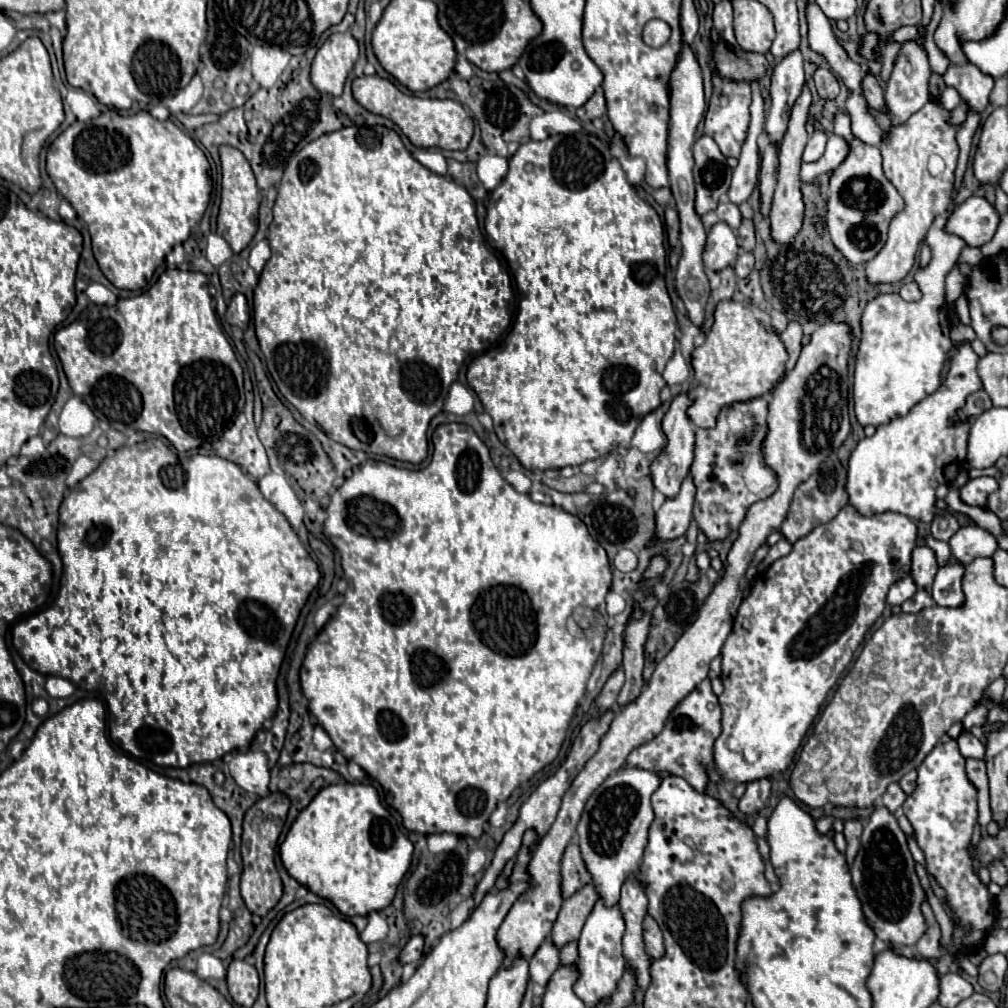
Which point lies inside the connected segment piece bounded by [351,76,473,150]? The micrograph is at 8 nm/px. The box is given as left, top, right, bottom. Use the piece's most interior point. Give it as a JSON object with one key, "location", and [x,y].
{"location":[428,122]}

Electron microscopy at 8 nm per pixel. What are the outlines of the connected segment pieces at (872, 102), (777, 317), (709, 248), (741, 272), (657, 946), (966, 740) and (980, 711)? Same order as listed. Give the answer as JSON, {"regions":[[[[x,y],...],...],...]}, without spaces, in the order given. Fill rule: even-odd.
{"regions":[[[[867,72],[867,74],[863,76],[861,88],[863,88],[863,96],[865,96],[865,100],[867,100],[867,104],[869,104],[871,108],[875,108],[877,112],[885,110],[883,90],[881,90],[881,86],[877,84],[877,80],[875,80],[875,76],[873,76],[873,74],[869,74],[869,72]]],[[[773,310],[773,312],[771,312],[771,324],[773,324],[773,330],[775,330],[777,334],[781,334],[781,332],[787,328],[789,320],[787,320],[787,316],[785,316],[783,312]]],[[[717,222],[713,224],[709,236],[707,236],[707,244],[705,244],[705,252],[703,252],[703,262],[709,270],[723,270],[725,266],[731,266],[735,262],[739,254],[739,244],[737,238],[733,234],[733,230],[729,228],[729,224],[725,222]]],[[[741,252],[739,258],[737,258],[737,262],[735,262],[735,266],[733,266],[733,270],[735,270],[735,274],[739,278],[749,276],[749,272],[753,270],[753,254],[751,252]]],[[[649,914],[643,918],[643,940],[645,940],[645,952],[651,958],[661,958],[665,954],[661,930],[659,930],[657,922]]],[[[961,734],[957,742],[959,742],[963,758],[983,758],[985,756],[985,746],[973,734]]],[[[979,704],[974,710],[969,712],[962,720],[964,730],[970,729],[972,726],[984,725],[987,721],[988,709]]]]}

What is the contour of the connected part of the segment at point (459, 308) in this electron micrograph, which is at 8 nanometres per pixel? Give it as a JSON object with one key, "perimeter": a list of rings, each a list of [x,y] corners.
{"perimeter":[[[349,126],[349,128],[341,128],[337,132],[331,132],[331,134],[323,134],[321,138],[309,142],[307,146],[303,146],[293,158],[291,162],[287,164],[285,172],[283,172],[283,178],[279,182],[279,194],[277,194],[277,200],[275,200],[275,206],[273,206],[273,222],[269,226],[269,244],[271,244],[271,258],[267,260],[263,272],[259,274],[259,284],[257,288],[253,290],[253,324],[255,324],[255,334],[257,334],[257,340],[259,340],[259,346],[261,346],[261,352],[265,356],[265,364],[267,364],[267,370],[273,378],[273,382],[277,384],[279,392],[287,398],[289,404],[293,404],[297,408],[297,412],[307,420],[313,420],[321,426],[321,430],[335,442],[339,444],[345,444],[347,448],[353,448],[353,450],[363,450],[363,452],[371,452],[371,454],[381,454],[381,456],[389,456],[389,458],[395,458],[395,460],[401,460],[401,462],[411,462],[411,464],[421,464],[425,458],[427,458],[427,428],[429,428],[429,422],[435,414],[439,414],[443,410],[443,402],[445,402],[445,396],[449,392],[449,386],[457,380],[457,372],[461,368],[461,364],[475,356],[475,354],[481,354],[487,350],[487,346],[493,346],[501,336],[503,332],[509,328],[511,324],[511,318],[515,314],[515,298],[513,298],[513,288],[511,288],[511,278],[507,274],[507,270],[499,264],[499,260],[487,250],[485,242],[483,242],[483,236],[481,236],[481,230],[479,230],[479,224],[477,224],[477,216],[475,216],[475,204],[473,204],[473,198],[469,196],[469,192],[453,182],[453,180],[447,180],[445,176],[439,176],[439,174],[433,174],[431,170],[427,170],[425,166],[421,166],[409,152],[407,148],[403,146],[401,138],[397,136],[395,130],[391,128],[385,128],[385,126]]]}

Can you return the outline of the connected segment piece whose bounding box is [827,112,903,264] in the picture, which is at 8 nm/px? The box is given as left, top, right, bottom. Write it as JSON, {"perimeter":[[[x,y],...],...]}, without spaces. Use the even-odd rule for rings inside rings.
{"perimeter":[[[843,112],[835,116],[835,130],[847,146],[847,158],[831,172],[831,192],[827,198],[827,228],[833,244],[853,264],[865,264],[879,254],[887,240],[889,222],[903,208],[899,192],[889,184],[881,168],[881,152],[877,146],[869,146],[851,132],[851,118]]]}

